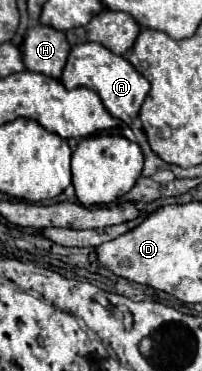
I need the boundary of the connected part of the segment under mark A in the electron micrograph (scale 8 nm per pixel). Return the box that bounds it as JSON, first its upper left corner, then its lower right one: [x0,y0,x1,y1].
[61,43,149,123]

